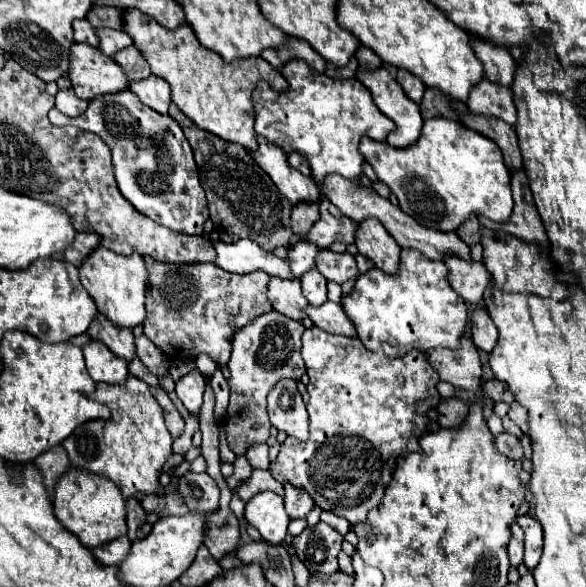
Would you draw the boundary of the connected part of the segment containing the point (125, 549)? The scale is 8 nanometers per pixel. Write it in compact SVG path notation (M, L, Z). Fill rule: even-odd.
M119 537L115 541L109 541L107 545L91 549L91 553L95 561L101 565L117 565L129 553L129 547L131 547L131 541L127 537Z

